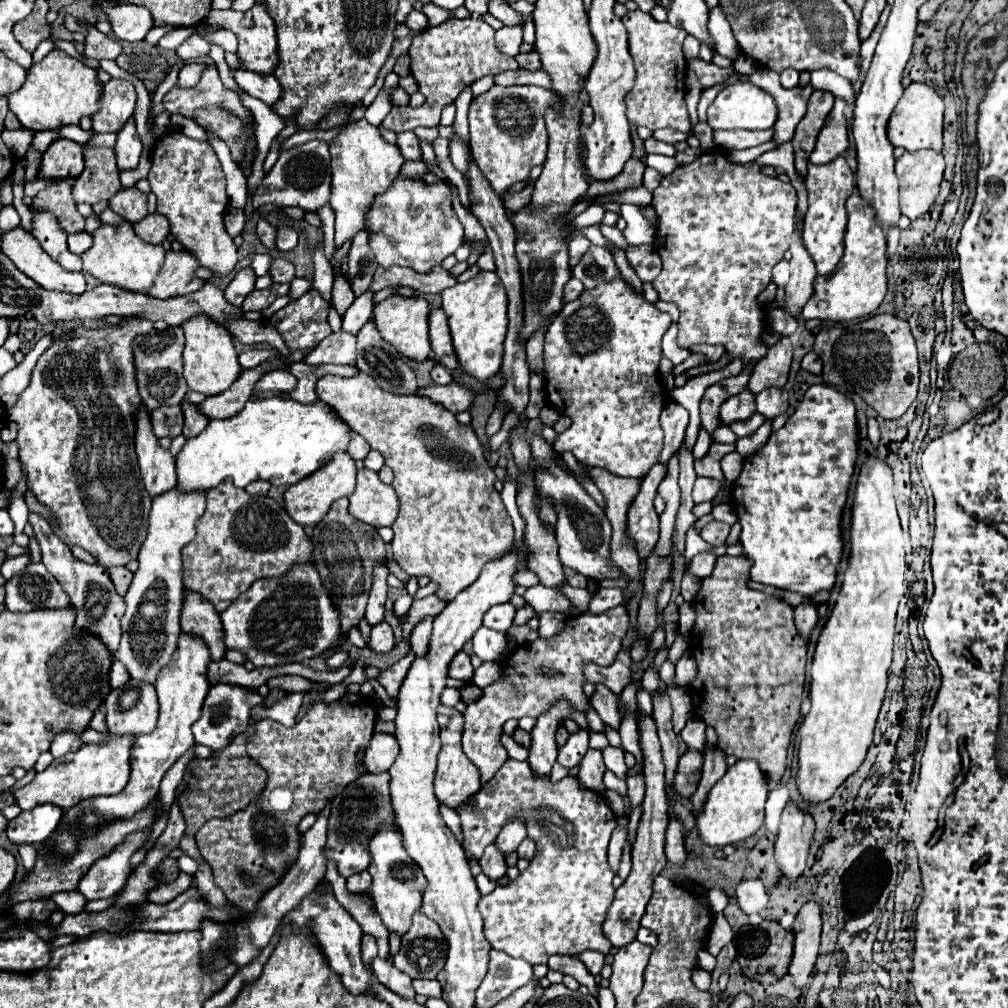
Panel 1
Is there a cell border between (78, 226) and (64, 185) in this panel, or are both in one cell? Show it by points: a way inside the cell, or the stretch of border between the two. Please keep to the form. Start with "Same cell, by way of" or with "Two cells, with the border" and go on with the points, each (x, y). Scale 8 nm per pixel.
Same cell, by way of (76, 217)

